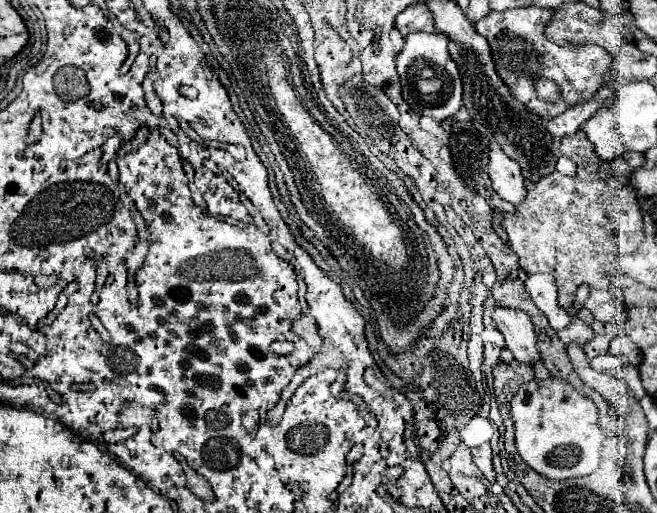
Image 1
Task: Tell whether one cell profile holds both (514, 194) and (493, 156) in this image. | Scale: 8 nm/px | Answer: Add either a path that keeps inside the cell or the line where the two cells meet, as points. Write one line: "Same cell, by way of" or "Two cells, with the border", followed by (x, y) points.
Same cell, by way of (504, 175)

